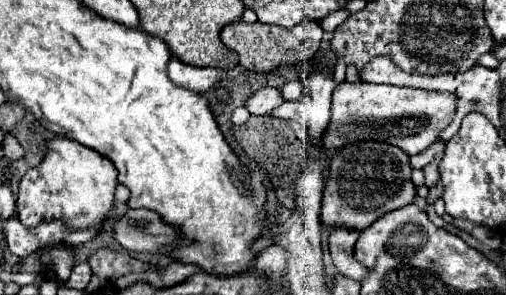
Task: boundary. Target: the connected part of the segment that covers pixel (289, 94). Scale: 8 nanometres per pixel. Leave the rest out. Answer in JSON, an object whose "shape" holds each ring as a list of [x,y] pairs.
{"shape":[[[298,80],[284,84],[280,90],[285,101],[297,101],[303,95],[303,86]]]}

